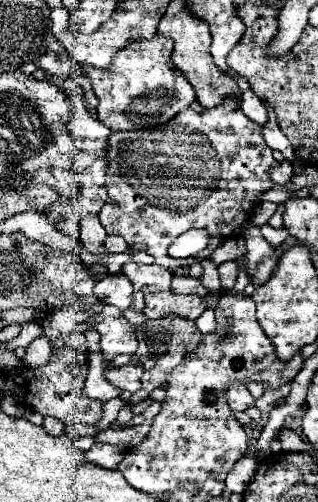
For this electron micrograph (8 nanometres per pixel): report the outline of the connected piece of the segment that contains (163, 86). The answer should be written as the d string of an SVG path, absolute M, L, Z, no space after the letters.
M154 34L154 38L150 40L128 42L122 50L118 50L118 54L114 54L106 70L98 70L94 66L84 68L82 64L76 64L68 52L46 52L40 58L40 68L46 74L58 78L68 78L78 74L88 76L92 82L92 90L100 100L98 120L104 122L112 132L154 128L166 124L178 112L190 108L190 104L196 102L194 88L190 86L190 82L186 82L184 74L178 74L178 70L174 70L174 64L170 60L172 50L171 39L162 34Z

